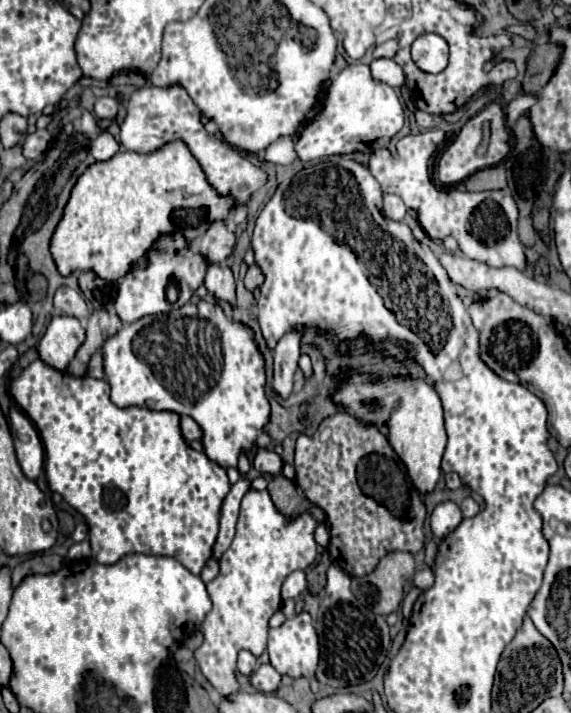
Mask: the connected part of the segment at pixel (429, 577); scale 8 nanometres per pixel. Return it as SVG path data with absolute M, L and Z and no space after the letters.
M430 567L422 569L422 571L416 571L412 583L418 587L418 589L430 589L434 585L434 573Z

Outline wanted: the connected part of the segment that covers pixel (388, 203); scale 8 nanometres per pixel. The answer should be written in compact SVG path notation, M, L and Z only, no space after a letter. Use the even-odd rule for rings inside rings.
M384 195L384 215L394 221L402 221L402 217L406 215L404 201L398 195Z

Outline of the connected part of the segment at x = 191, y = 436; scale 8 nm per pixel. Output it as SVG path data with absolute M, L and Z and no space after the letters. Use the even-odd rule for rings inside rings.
M186 415L180 417L180 431L184 435L184 441L188 441L188 443L190 441L200 441L200 437L202 437L202 431L200 431L198 423L192 417L186 417Z

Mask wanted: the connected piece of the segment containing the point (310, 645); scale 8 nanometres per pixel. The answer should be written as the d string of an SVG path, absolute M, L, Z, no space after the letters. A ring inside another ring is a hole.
M302 611L294 615L292 619L286 619L280 627L270 629L268 637L268 655L270 655L270 665L280 673L288 677L306 677L312 679L318 667L320 659L320 645L318 645L318 635L312 625L312 617L308 611Z

